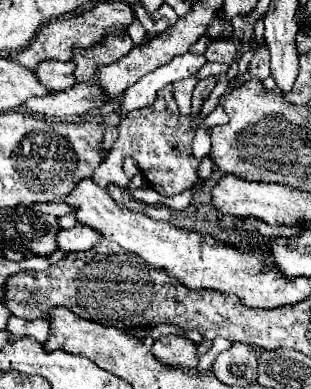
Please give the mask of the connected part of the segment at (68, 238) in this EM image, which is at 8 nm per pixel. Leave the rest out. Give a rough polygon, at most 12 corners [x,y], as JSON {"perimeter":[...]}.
{"perimeter":[[78,224],[58,234],[58,248],[84,252],[102,240],[92,228]]}

